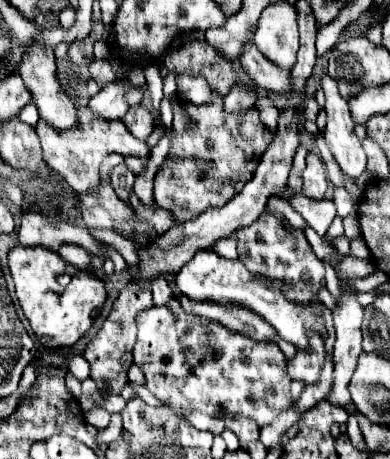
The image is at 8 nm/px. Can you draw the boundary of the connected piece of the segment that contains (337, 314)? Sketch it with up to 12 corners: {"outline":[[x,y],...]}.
{"outline":[[339,280],[335,376],[327,400],[351,402],[347,384],[361,348],[363,308],[357,290]]}

